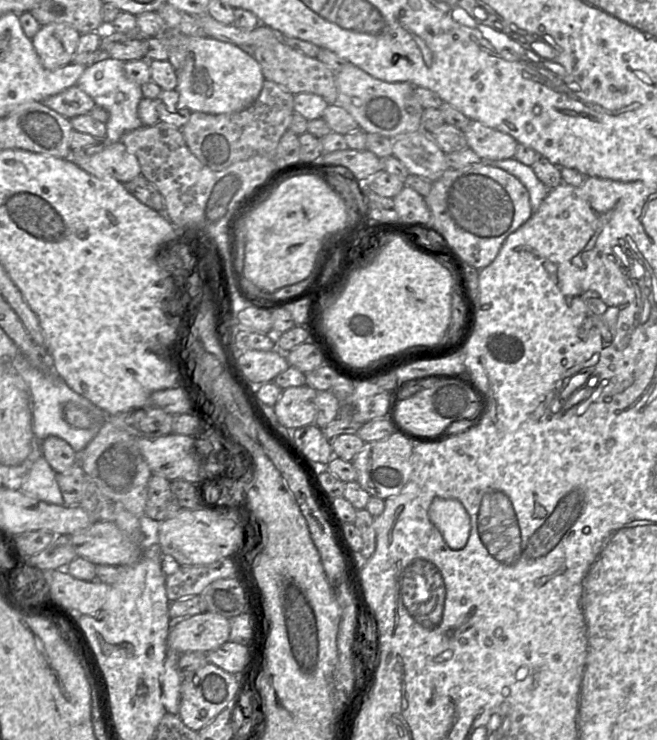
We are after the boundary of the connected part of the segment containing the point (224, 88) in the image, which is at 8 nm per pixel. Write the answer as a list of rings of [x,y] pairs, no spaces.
[[[187,37],[187,56],[182,68],[177,71],[179,98],[191,112],[226,114],[242,111],[258,98],[265,81],[260,64],[256,59],[237,45],[222,42],[210,37]]]

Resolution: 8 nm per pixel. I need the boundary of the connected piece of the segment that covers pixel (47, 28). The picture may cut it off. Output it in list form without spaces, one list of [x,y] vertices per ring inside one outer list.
[[[50,23],[40,27],[32,44],[44,68],[55,70],[72,62],[80,35],[68,24]]]

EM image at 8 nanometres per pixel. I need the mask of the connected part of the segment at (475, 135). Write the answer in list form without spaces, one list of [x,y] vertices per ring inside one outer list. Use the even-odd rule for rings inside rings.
[[[471,120],[464,131],[467,145],[482,161],[514,158],[518,142],[509,134]]]

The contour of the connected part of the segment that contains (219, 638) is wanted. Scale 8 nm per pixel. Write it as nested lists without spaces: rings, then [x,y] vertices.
[[[206,611],[174,621],[168,633],[167,645],[179,654],[193,651],[207,653],[229,641],[229,636],[229,619]]]

